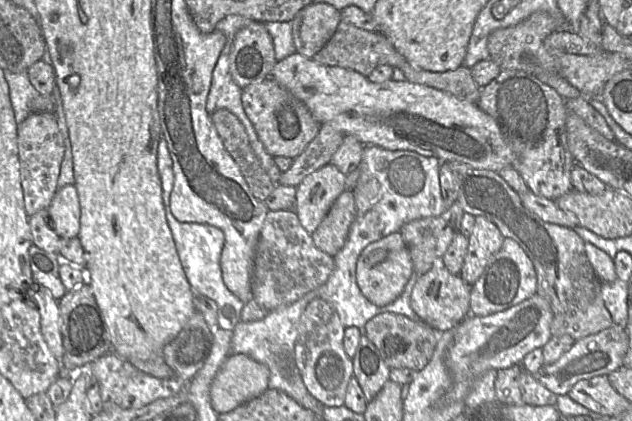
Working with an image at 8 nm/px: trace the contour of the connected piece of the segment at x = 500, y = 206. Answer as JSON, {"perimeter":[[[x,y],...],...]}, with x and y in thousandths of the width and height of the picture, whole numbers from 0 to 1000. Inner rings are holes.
{"perimeter":[[[750,404],[745,413],[733,420],[723,475],[736,508],[766,515],[782,530],[797,565],[818,575],[839,613],[850,656],[848,698],[862,708],[873,736],[875,758],[870,774],[873,798],[897,793],[913,810],[965,779],[972,770],[953,708],[953,670],[945,658],[926,601],[926,572],[908,544],[861,527],[848,508],[831,494],[821,461],[785,409],[777,404]]]}

